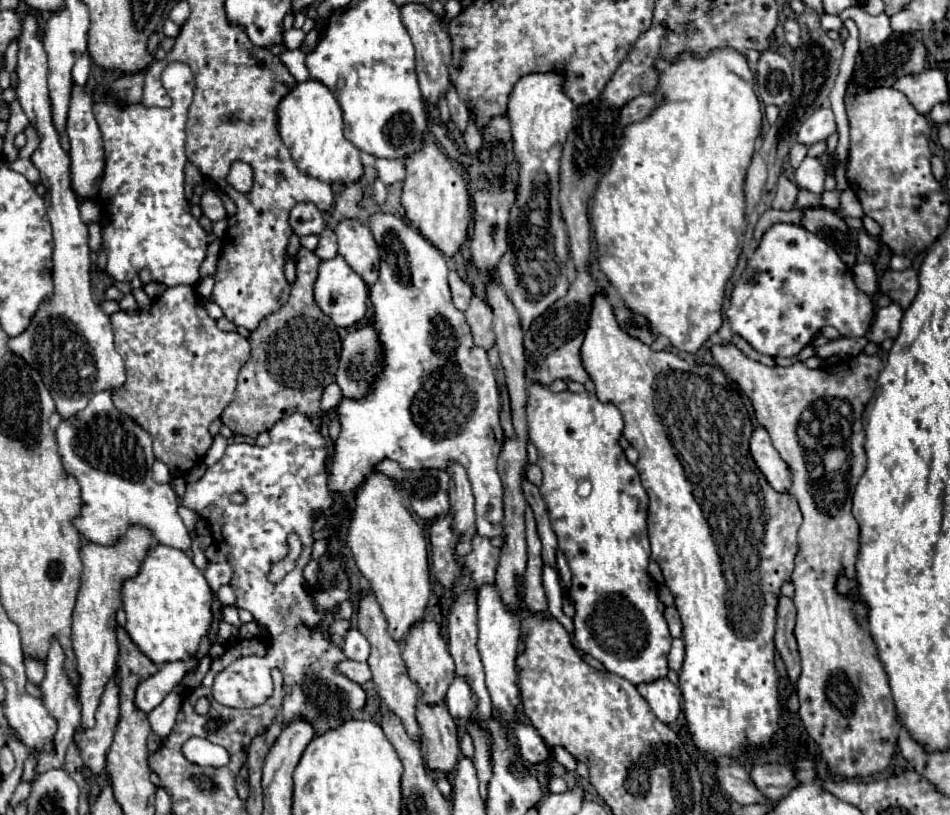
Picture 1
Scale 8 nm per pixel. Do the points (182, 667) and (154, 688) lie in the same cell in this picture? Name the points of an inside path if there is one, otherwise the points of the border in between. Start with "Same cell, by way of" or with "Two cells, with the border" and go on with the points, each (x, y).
Same cell, by way of (165, 679)

